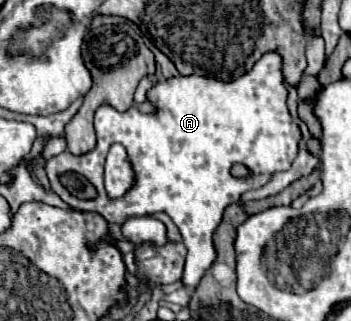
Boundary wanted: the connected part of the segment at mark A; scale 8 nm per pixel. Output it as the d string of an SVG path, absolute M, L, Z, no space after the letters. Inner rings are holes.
M267 52L251 72L241 76L233 82L221 82L207 76L183 76L183 78L171 78L167 80L167 108L161 108L155 114L141 114L137 108L131 108L129 112L117 112L115 108L101 106L94 115L94 128L96 132L96 146L89 156L69 156L69 152L61 152L59 156L53 156L47 160L47 176L53 186L53 192L59 194L71 208L83 210L83 212L97 212L107 218L109 224L123 224L131 216L143 216L153 212L165 212L171 216L171 220L177 224L181 238L187 246L187 262L183 272L183 286L193 290L197 288L201 276L209 270L209 266L215 260L215 248L213 248L213 230L221 222L223 210L239 202L241 194L253 188L263 186L273 172L287 170L291 162L297 156L297 144L301 140L299 128L293 124L293 118L287 110L287 88L281 76L281 56L275 52ZM113 142L119 142L125 146L133 174L137 174L137 182L129 188L129 192L123 198L109 198L103 186L103 164L105 154ZM235 162L241 162L251 172L249 178L233 178L231 166ZM75 172L85 176L95 188L97 198L95 200L79 200L71 196L63 184L61 174Z

